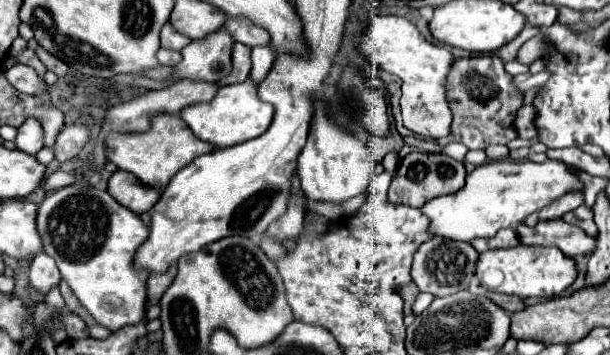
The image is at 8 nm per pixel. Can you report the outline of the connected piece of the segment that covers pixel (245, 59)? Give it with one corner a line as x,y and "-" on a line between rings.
235,42
233,44
233,52
231,52
231,60
233,60
231,74
221,78
217,82
217,86
237,84
237,82
245,82
249,78
249,72
251,72
251,48
247,48
245,44

